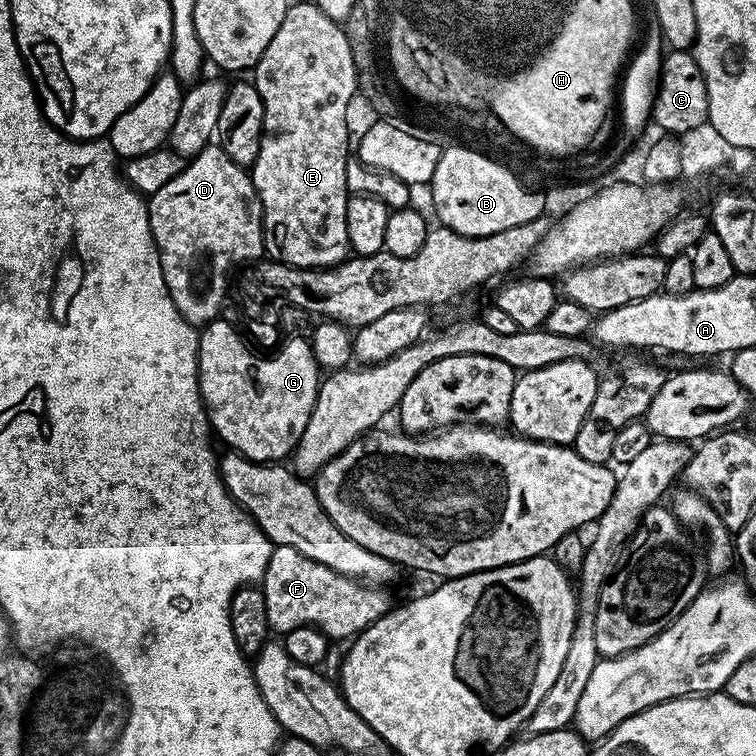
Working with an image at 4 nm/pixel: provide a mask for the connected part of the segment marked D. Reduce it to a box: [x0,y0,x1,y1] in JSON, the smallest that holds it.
[148,146,265,324]

